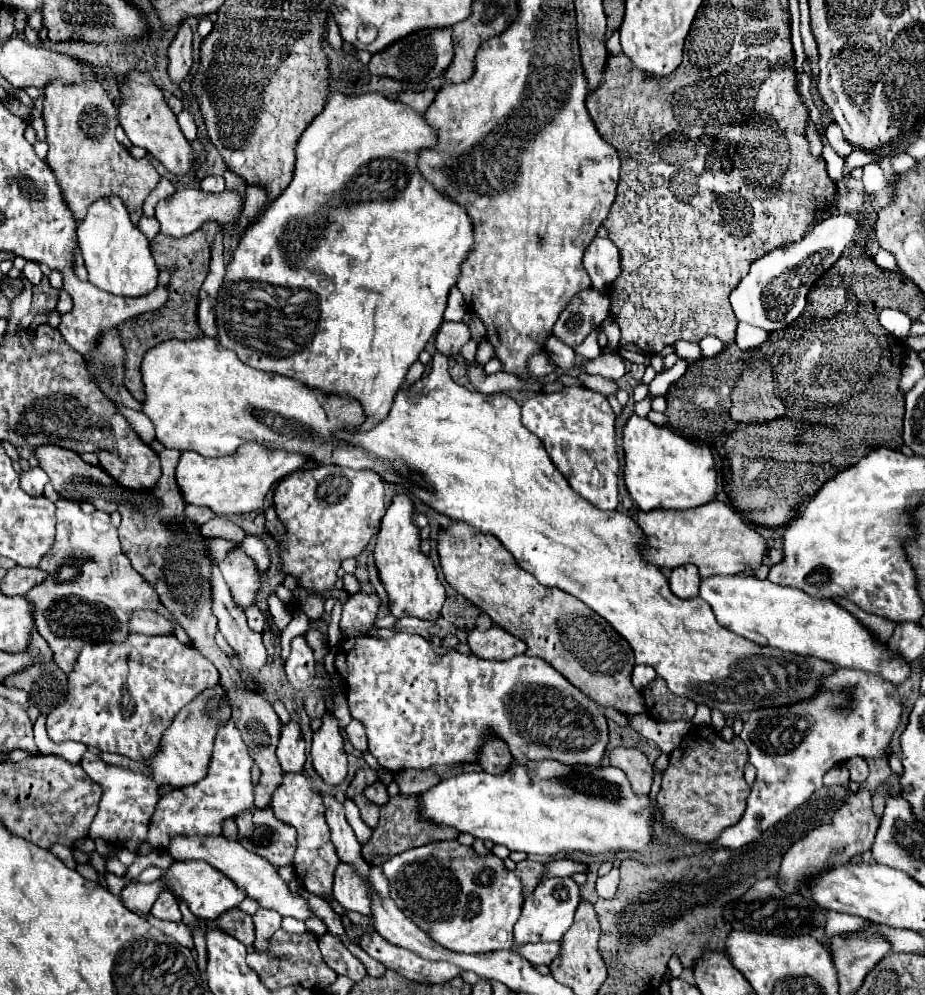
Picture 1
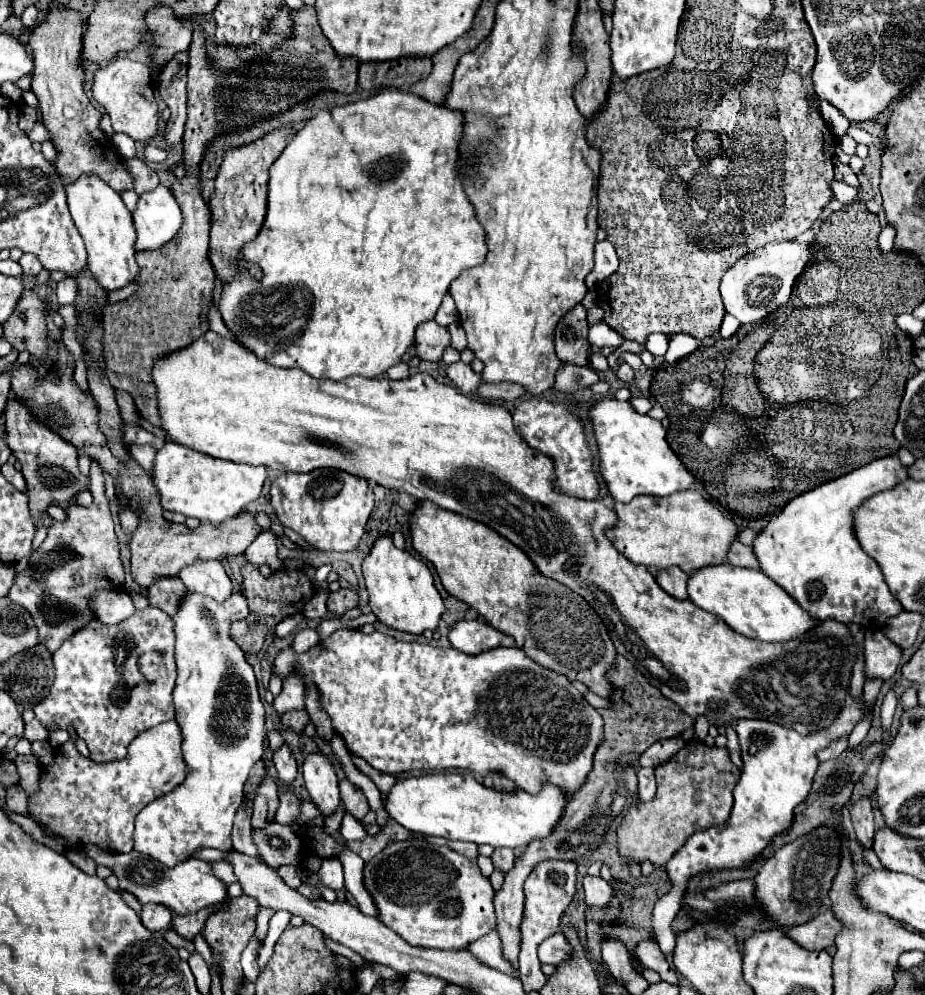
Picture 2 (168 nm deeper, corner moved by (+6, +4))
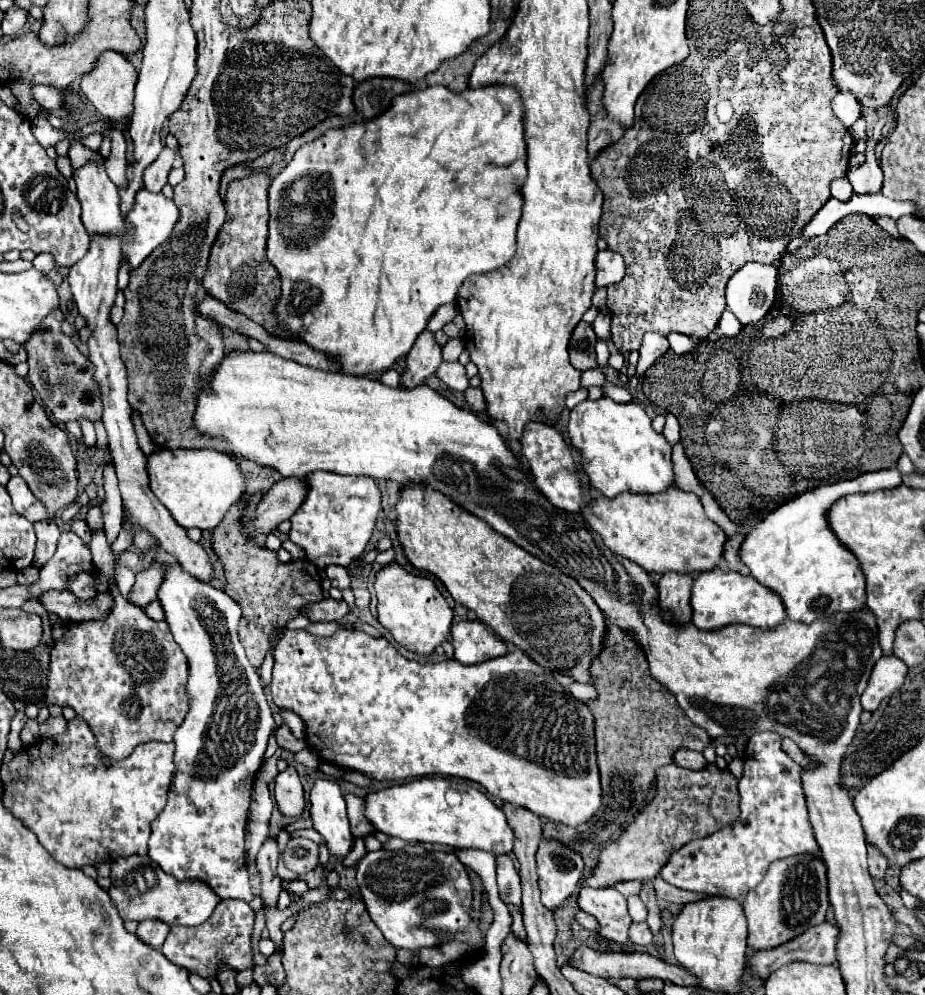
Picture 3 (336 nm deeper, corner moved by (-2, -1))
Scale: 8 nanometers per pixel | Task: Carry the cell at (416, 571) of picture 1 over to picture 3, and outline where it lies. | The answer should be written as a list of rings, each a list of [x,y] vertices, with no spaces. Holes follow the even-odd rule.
[[[390,563],[376,573],[374,589],[378,597],[378,621],[402,647],[426,655],[450,635],[452,609],[432,579],[408,573],[400,563]]]

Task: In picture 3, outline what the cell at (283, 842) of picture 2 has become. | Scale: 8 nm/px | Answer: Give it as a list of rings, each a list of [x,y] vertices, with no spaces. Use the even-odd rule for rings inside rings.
[[[302,837],[290,839],[282,851],[282,859],[290,871],[304,875],[318,865],[318,845]]]

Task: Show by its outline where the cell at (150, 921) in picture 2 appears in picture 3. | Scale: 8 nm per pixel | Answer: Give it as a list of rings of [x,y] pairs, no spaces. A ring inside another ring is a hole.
[[[144,919],[140,925],[138,925],[138,931],[136,935],[144,941],[144,943],[150,943],[154,949],[160,949],[162,943],[166,941],[168,937],[168,931],[170,931],[170,925],[160,921],[160,919]]]

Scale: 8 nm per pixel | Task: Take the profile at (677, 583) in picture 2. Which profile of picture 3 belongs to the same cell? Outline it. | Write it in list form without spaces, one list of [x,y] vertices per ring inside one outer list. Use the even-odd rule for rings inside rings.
[[[664,573],[658,589],[660,589],[660,605],[664,607],[664,615],[674,623],[690,623],[692,607],[690,607],[690,589],[694,579],[680,573]]]

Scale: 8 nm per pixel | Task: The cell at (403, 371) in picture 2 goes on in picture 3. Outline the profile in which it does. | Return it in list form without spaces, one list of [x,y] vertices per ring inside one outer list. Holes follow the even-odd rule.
[[[388,369],[384,375],[380,375],[380,381],[388,387],[400,387],[402,383],[402,375],[396,369]]]

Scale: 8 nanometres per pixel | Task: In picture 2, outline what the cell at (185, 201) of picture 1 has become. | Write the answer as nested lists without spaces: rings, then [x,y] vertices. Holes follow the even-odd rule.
[[[158,186],[144,192],[132,212],[136,228],[136,250],[156,250],[172,240],[182,224],[180,206],[170,188]]]

